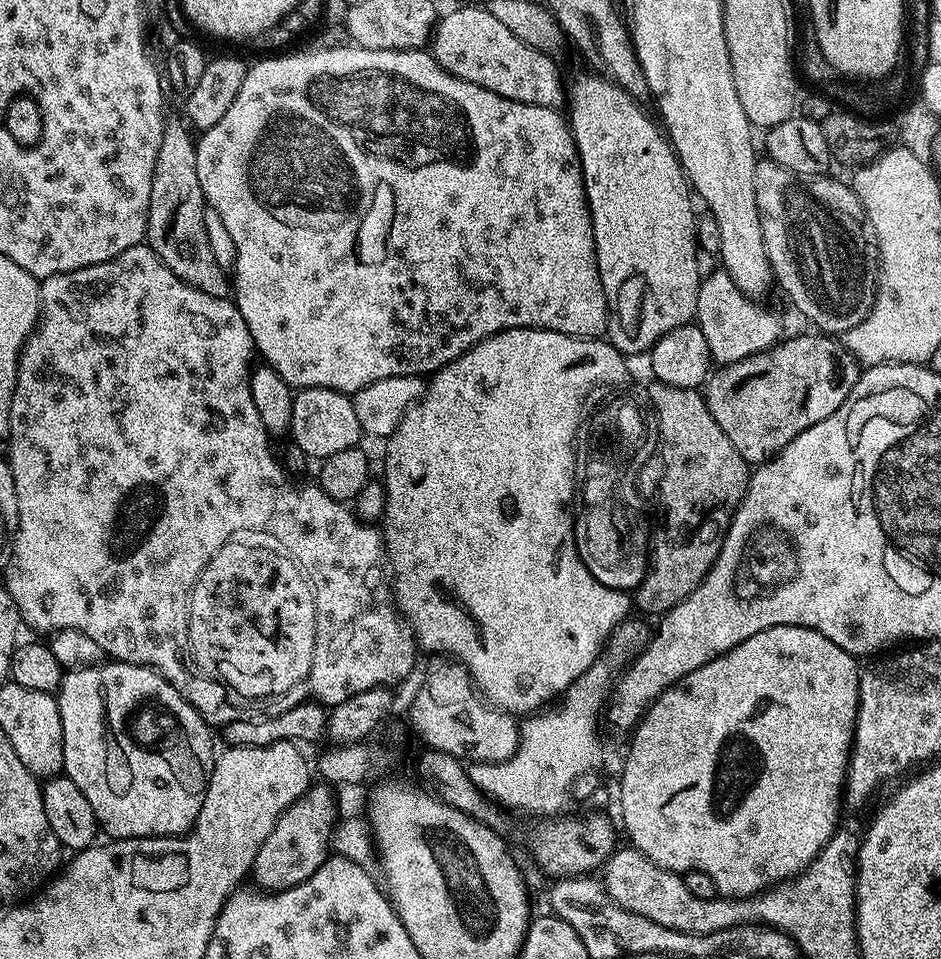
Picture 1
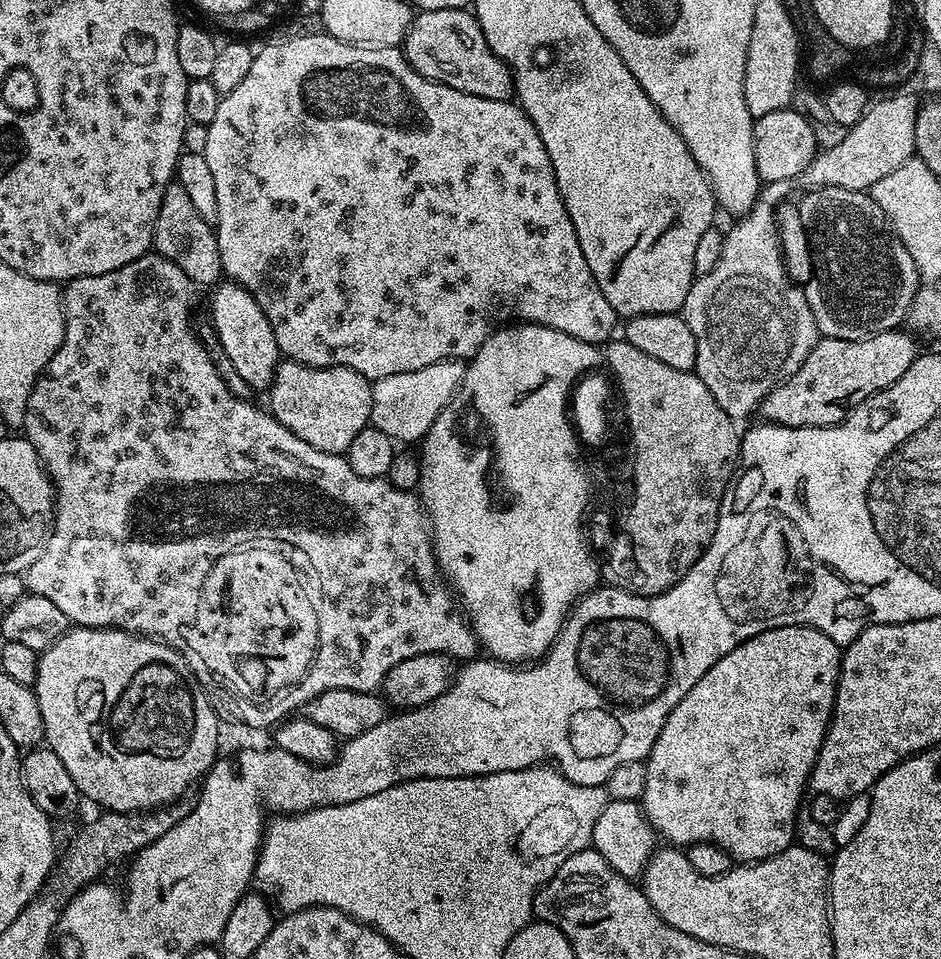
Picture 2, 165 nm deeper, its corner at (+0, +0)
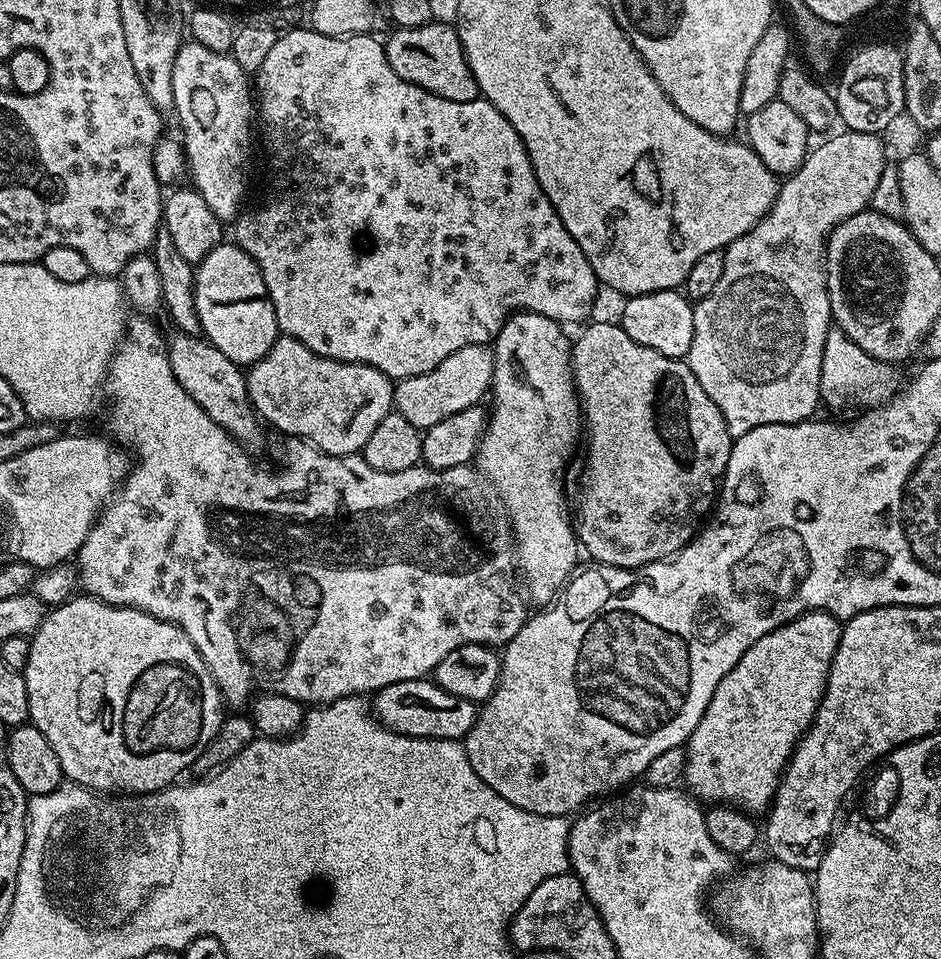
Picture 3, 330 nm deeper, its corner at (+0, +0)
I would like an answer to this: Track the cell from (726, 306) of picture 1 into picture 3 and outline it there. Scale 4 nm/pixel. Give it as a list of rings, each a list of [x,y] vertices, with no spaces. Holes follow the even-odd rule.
[[[840,130],[837,136],[831,136],[824,138],[829,138],[829,140],[822,141],[817,148],[815,145],[804,157],[800,169],[779,185],[776,200],[772,203],[770,211],[749,232],[742,234],[733,244],[723,249],[722,279],[719,280],[718,286],[714,286],[714,290],[710,290],[710,294],[706,294],[706,298],[695,301],[692,310],[694,314],[694,342],[690,342],[686,362],[690,366],[694,378],[698,378],[702,390],[706,390],[706,394],[710,394],[710,402],[714,402],[714,406],[718,406],[718,410],[722,410],[728,432],[734,438],[754,430],[754,426],[801,424],[802,421],[809,419],[815,413],[812,411],[816,407],[819,409],[822,404],[820,399],[822,350],[828,329],[834,324],[830,310],[830,298],[828,297],[828,283],[826,282],[828,270],[824,263],[824,256],[828,253],[828,235],[846,218],[865,211],[871,205],[875,187],[878,186],[878,180],[882,177],[882,172],[886,167],[883,142],[877,133]]]

